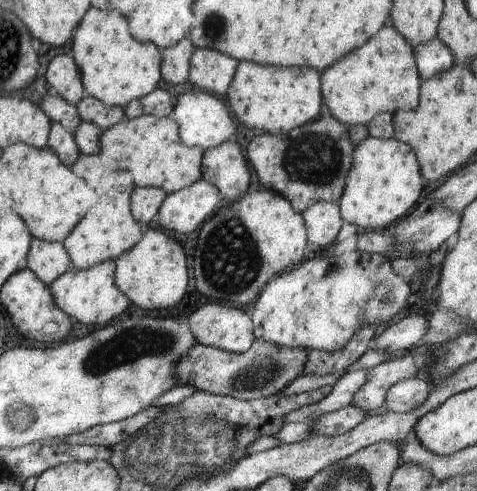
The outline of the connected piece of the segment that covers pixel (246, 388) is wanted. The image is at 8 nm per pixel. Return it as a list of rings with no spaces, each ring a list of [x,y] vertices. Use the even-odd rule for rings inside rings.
[[[255,339],[251,348],[241,353],[220,350],[197,342],[180,358],[175,368],[179,379],[177,384],[193,385],[198,391],[228,395],[243,401],[263,399],[280,393],[294,379],[303,375],[309,352],[310,350],[302,347],[290,348],[262,339]]]

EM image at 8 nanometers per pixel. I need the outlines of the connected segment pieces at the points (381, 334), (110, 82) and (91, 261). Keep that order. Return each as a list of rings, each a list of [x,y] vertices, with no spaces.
[[[406,317],[393,323],[388,330],[378,330],[372,342],[371,348],[378,348],[382,352],[394,352],[410,348],[414,343],[423,338],[427,333],[429,324],[424,317]]]
[[[88,10],[88,18],[80,22],[80,30],[76,30],[76,38],[72,38],[71,57],[75,59],[82,74],[82,83],[86,95],[101,100],[106,106],[125,107],[130,101],[150,94],[160,82],[160,50],[152,42],[138,42],[128,32],[128,20],[116,10]]]
[[[82,155],[72,166],[80,178],[88,178],[96,190],[100,190],[99,204],[88,212],[88,218],[76,226],[72,234],[64,240],[64,246],[71,257],[72,266],[86,270],[101,262],[122,256],[140,242],[144,230],[143,224],[134,217],[130,208],[130,192],[136,186],[133,174],[127,170],[107,171],[101,162],[100,155]]]

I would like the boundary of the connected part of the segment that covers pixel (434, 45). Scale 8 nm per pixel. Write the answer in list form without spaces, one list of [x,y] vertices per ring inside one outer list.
[[[433,38],[423,45],[413,46],[413,53],[422,81],[452,68],[456,63],[452,51],[438,38]]]

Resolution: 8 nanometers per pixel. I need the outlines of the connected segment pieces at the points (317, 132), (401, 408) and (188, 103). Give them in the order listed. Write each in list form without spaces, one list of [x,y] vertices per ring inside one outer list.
[[[324,105],[318,117],[307,122],[306,125],[292,129],[290,133],[256,133],[254,140],[250,142],[246,150],[248,162],[253,163],[258,180],[264,184],[266,189],[275,191],[279,195],[283,195],[284,198],[289,199],[291,205],[301,213],[308,206],[314,205],[318,201],[329,203],[339,201],[339,198],[343,196],[347,176],[354,162],[355,148],[356,145],[349,136],[348,126],[341,123]]]
[[[418,376],[399,380],[385,394],[388,411],[407,413],[416,408],[430,392],[432,383]]]
[[[186,92],[182,93],[173,106],[170,118],[174,118],[179,123],[179,134],[182,141],[188,146],[201,146],[204,150],[222,145],[234,132],[236,124],[226,108],[226,104],[206,92]]]

